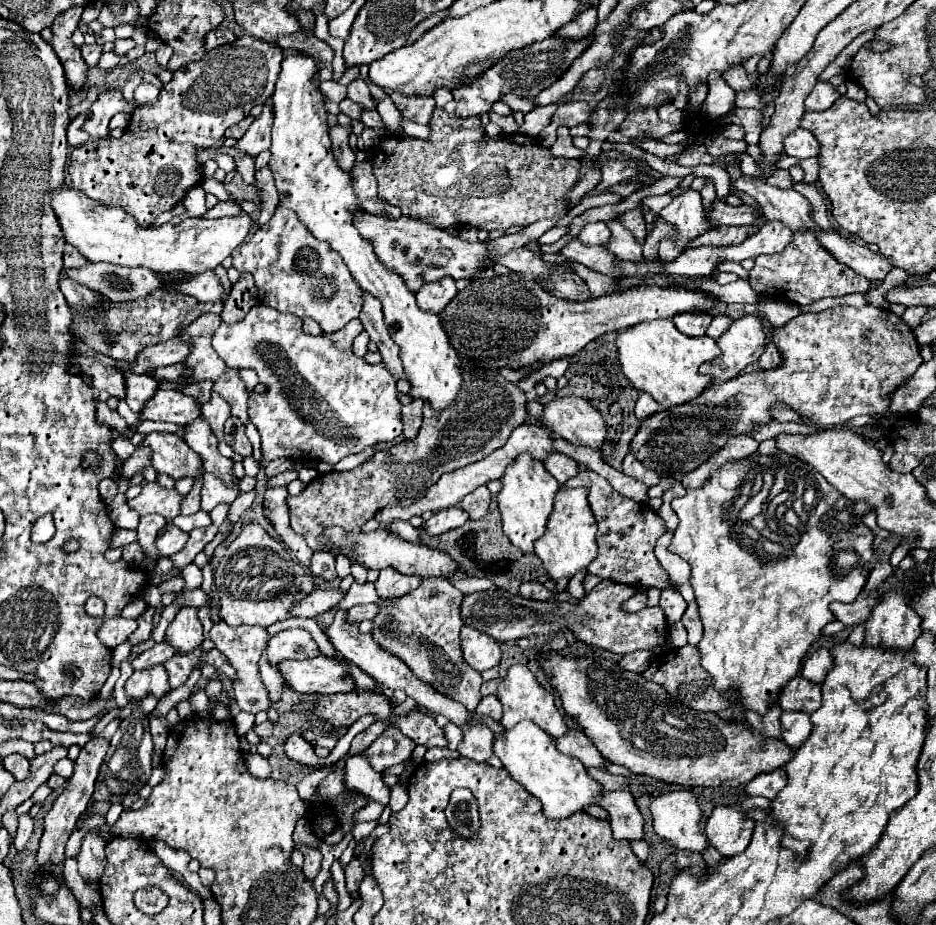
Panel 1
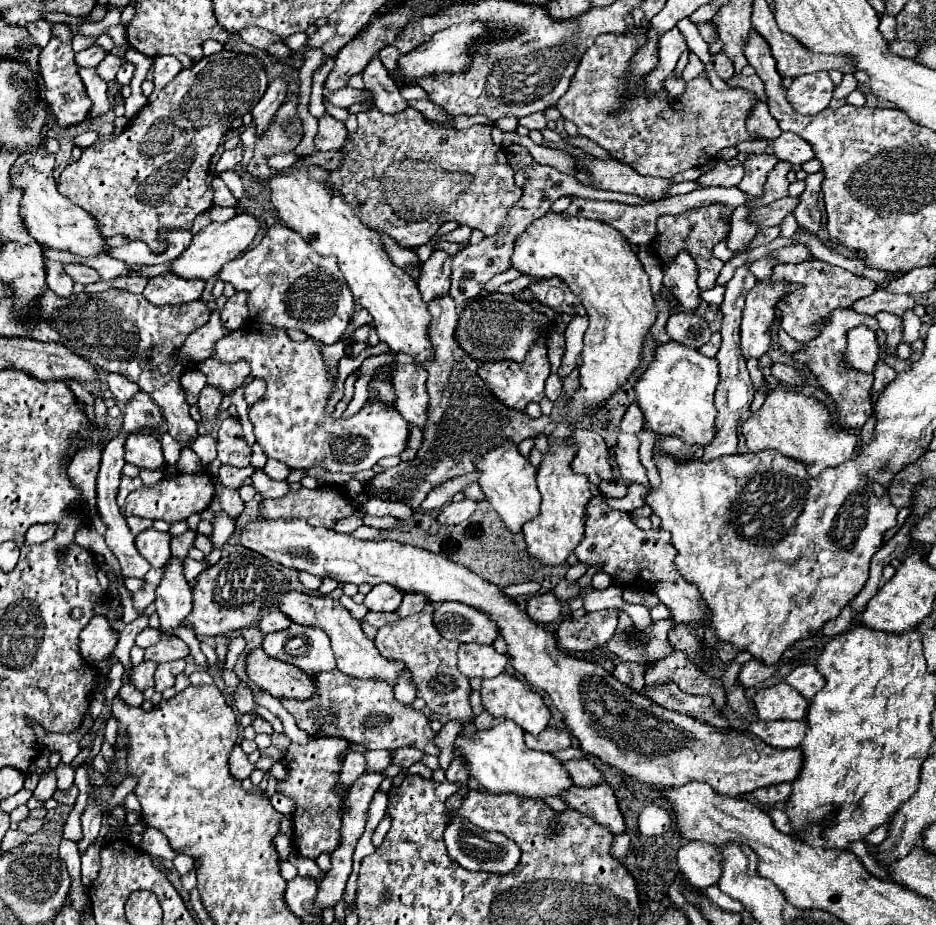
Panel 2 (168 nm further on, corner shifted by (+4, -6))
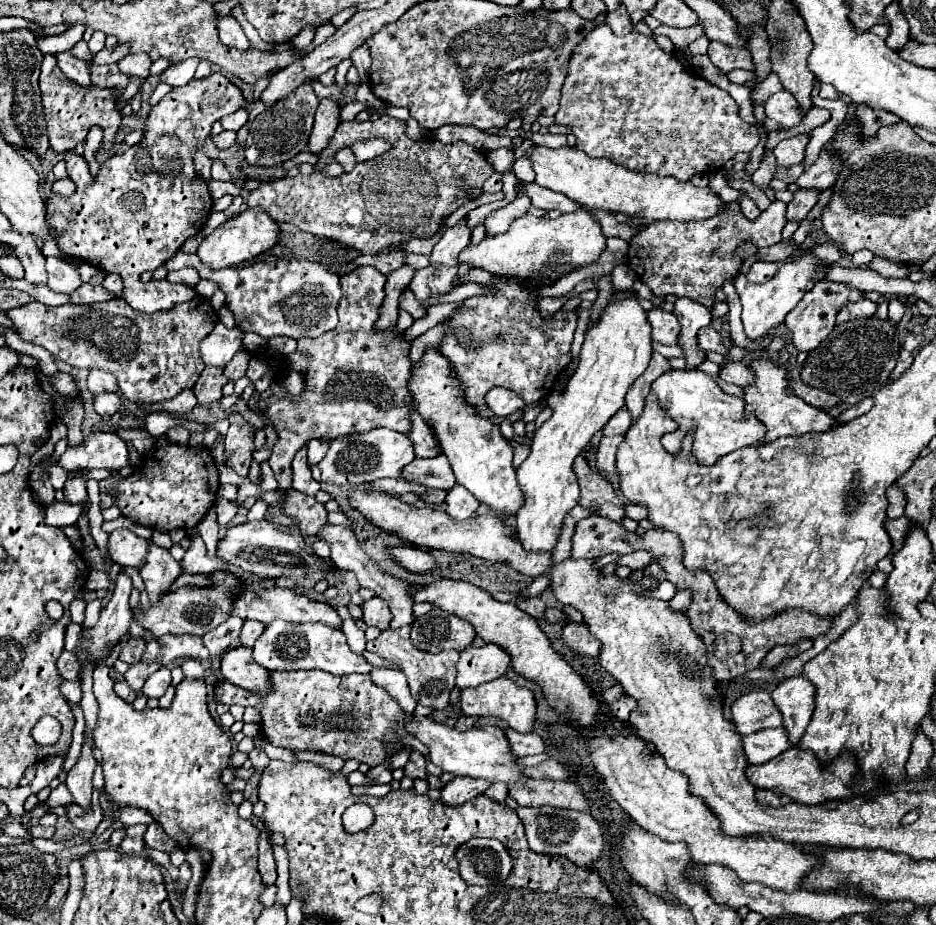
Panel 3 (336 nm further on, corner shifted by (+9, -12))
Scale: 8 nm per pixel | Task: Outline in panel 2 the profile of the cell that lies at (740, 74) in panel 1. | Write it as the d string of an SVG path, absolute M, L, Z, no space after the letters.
M720 52L720 54L714 56L714 70L718 72L718 76L722 80L730 80L734 76L734 66L732 66L730 58L724 52Z

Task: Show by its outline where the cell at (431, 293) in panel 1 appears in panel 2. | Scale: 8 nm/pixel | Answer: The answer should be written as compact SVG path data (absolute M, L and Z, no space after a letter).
M434 250L428 262L422 264L418 290L426 302L448 294L452 274L452 256L444 250Z

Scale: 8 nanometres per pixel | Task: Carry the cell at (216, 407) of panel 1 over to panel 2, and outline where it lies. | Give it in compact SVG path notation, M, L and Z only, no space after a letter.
M206 384L200 392L200 398L198 398L198 408L200 408L200 414L202 414L202 424L206 428L212 428L214 422L216 422L216 412L218 412L218 406L224 398L224 390L218 388L218 386L210 386Z

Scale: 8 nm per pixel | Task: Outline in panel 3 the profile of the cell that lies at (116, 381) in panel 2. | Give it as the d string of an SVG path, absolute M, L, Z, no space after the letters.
M91 370L87 376L87 386L93 394L101 394L101 392L117 392L117 382L113 378L113 374L109 372L101 372L101 370Z

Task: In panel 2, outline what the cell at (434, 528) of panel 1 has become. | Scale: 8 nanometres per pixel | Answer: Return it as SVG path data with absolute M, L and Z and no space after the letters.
M464 498L464 500L460 500L460 502L452 502L452 504L448 504L446 508L442 508L442 512L440 512L440 516L438 516L438 522L440 524L460 524L460 522L464 522L474 510L476 510L476 500L472 500L472 498Z

